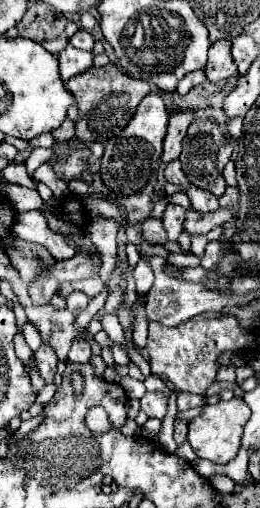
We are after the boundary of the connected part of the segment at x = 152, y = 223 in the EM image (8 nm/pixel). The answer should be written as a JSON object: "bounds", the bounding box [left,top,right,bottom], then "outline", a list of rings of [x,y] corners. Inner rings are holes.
{"bounds":[141,218,165,240],"outline":[[[147,218],[141,226],[143,230],[143,238],[147,240],[165,240],[165,228],[161,224],[161,218]]]}

